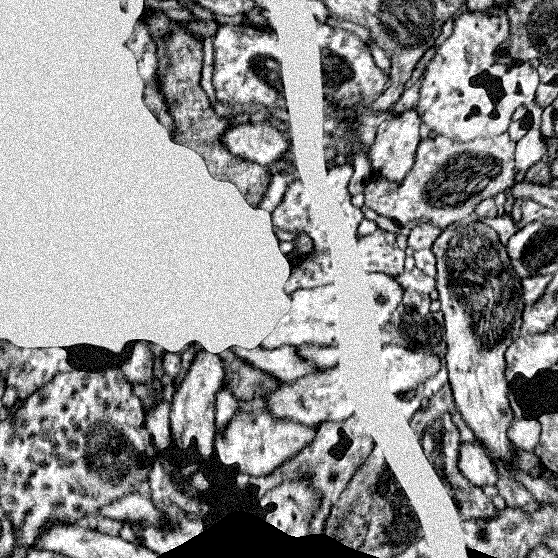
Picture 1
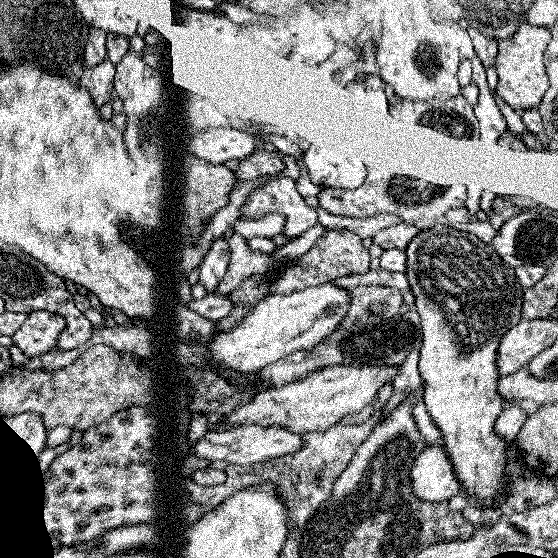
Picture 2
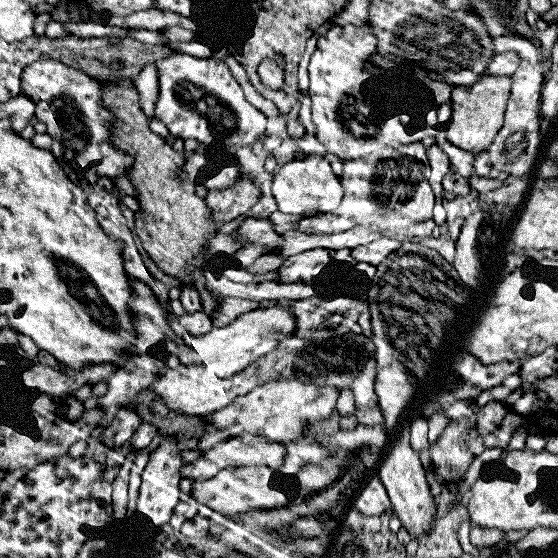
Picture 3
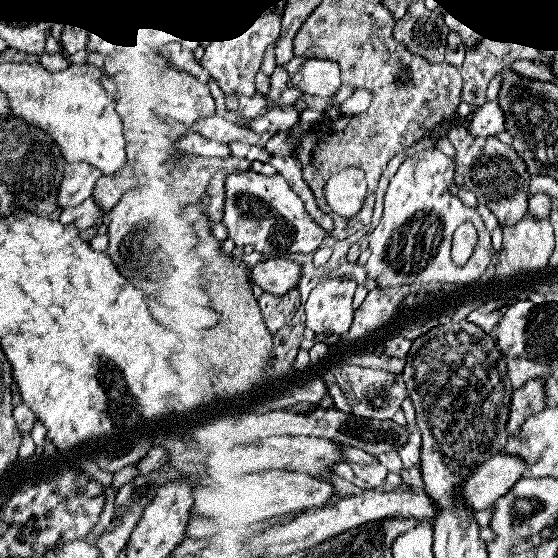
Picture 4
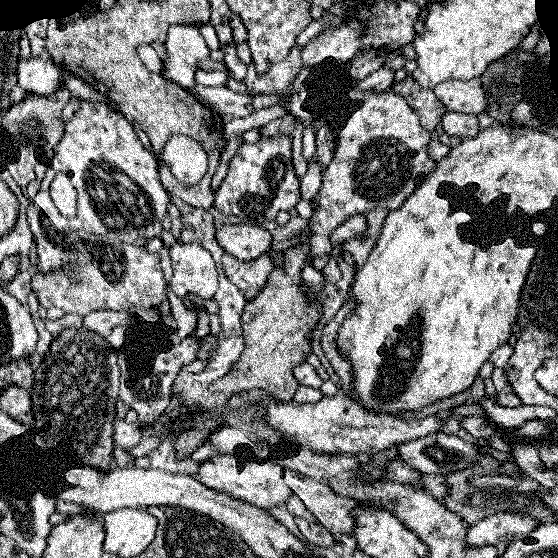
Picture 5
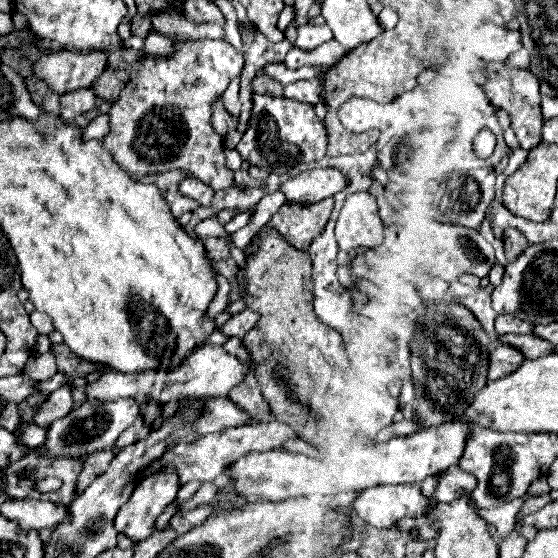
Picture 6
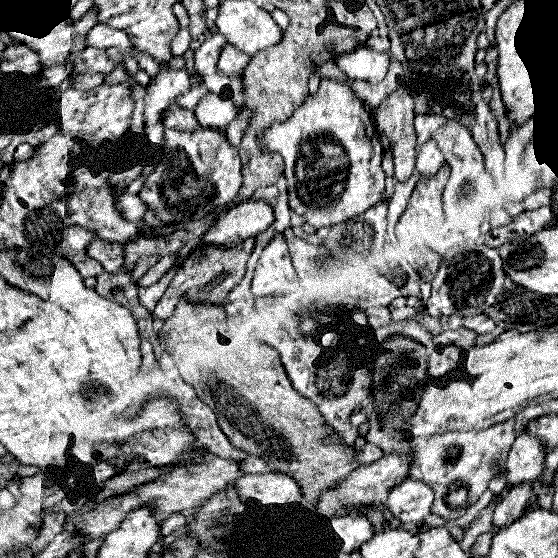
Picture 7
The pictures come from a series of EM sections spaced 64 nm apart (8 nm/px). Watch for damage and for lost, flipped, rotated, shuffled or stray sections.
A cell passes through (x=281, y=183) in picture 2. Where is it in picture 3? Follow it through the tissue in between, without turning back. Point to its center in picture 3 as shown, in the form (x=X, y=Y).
(x=256, y=231)

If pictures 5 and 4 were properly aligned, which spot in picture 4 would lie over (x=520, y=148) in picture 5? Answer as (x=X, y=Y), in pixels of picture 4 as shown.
(x=17, y=248)

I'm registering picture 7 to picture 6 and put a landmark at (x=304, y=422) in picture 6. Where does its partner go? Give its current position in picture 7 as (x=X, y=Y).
(x=267, y=447)

